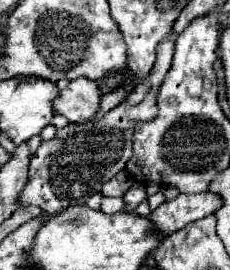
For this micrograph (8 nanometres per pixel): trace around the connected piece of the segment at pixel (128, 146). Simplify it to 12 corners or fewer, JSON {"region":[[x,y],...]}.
{"region":[[174,40],[148,82],[100,120],[58,130],[30,160],[20,206],[56,216],[102,190],[156,116]]}

